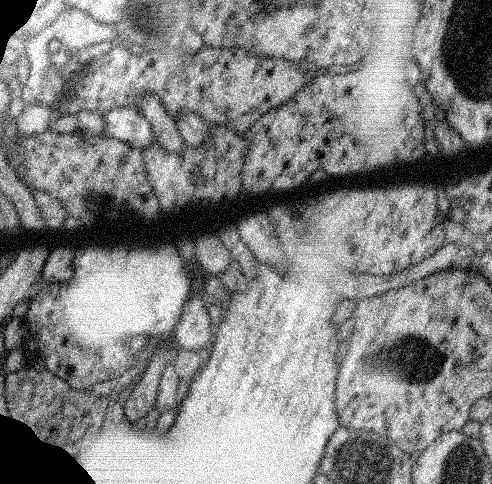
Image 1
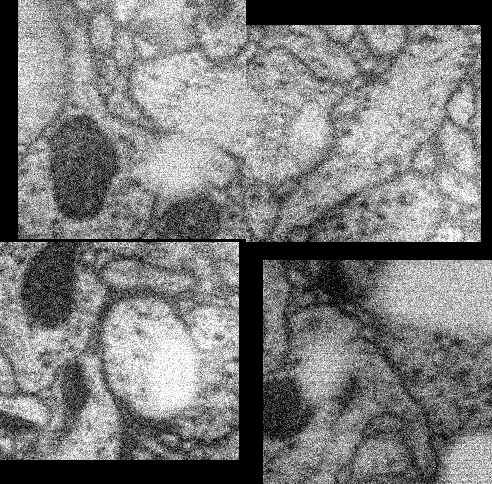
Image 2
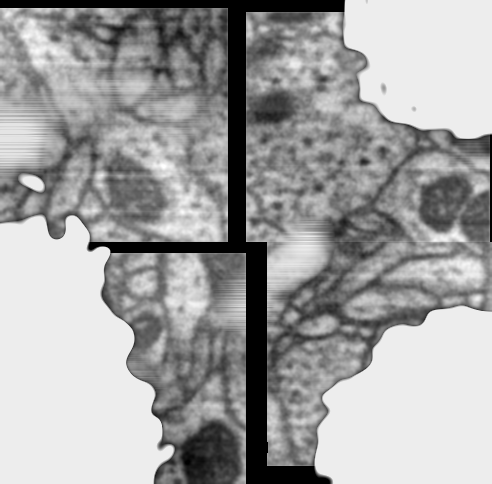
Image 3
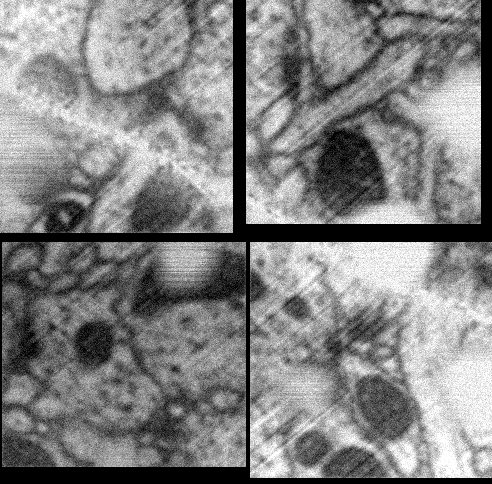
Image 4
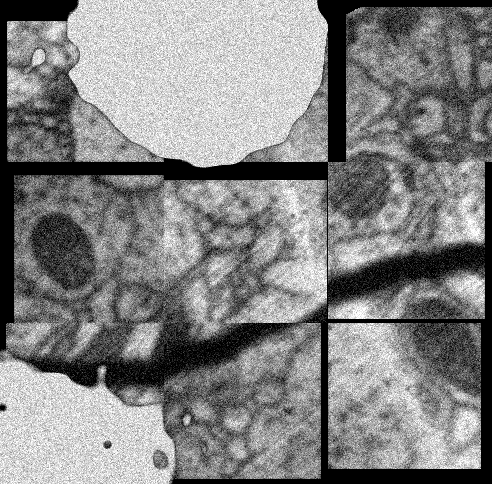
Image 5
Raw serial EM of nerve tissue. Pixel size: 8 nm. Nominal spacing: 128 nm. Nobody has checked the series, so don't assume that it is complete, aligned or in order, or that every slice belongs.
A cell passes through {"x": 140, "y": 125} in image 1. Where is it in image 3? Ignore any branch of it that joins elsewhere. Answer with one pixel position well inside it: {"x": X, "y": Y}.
{"x": 55, "y": 146}

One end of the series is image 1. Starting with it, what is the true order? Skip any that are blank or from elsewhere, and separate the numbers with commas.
1, 2, 3, 4, 5

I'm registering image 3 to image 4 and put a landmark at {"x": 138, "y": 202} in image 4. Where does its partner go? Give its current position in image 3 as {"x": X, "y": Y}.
{"x": 198, "y": 300}

